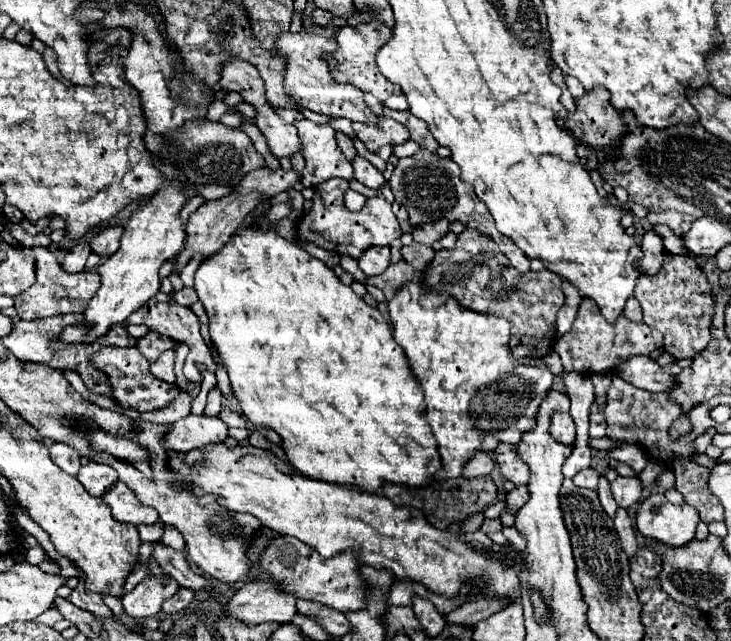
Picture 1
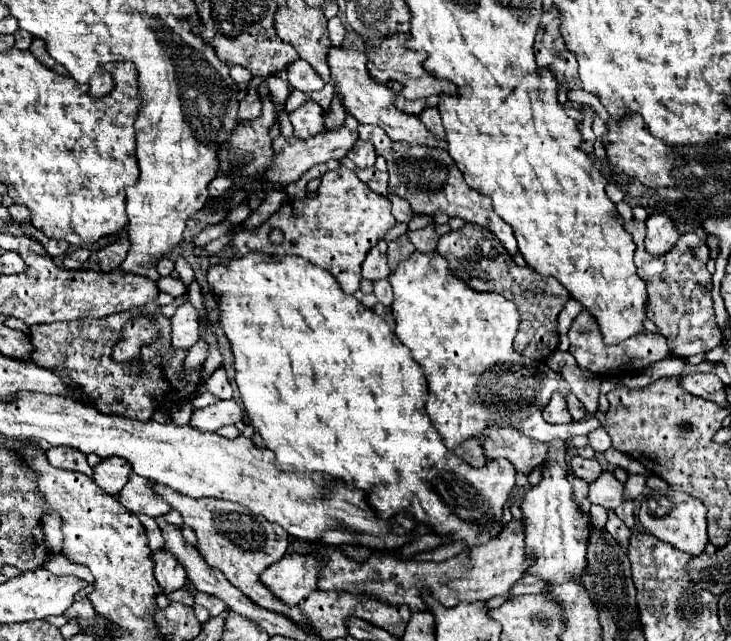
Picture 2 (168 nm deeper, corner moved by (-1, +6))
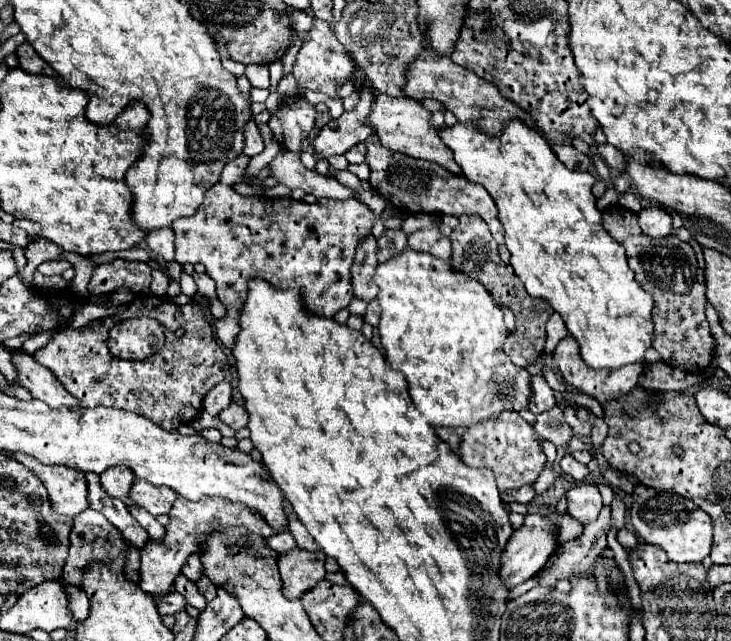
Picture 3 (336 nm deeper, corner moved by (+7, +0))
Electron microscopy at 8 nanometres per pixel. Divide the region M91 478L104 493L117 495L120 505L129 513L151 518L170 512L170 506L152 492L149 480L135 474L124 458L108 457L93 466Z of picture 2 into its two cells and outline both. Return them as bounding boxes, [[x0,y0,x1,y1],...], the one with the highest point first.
[[91,457,133,495],[117,471,170,518]]

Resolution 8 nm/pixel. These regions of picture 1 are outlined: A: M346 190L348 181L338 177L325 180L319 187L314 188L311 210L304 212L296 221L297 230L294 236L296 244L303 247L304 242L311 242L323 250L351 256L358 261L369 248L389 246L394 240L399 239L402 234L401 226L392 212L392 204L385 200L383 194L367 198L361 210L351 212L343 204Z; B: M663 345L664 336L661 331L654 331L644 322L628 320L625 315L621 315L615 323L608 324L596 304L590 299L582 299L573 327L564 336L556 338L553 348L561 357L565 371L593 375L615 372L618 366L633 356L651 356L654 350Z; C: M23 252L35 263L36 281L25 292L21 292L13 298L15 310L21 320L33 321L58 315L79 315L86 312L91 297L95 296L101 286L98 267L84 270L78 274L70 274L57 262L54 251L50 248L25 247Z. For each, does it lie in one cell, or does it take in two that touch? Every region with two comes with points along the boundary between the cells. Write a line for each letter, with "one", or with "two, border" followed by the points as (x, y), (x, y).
A: one
B: one
C: one

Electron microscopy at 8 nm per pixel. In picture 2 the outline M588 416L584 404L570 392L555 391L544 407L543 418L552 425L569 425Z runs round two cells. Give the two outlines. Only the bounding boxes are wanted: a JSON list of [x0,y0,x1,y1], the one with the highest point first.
[[543,391,574,425],[565,392,588,423]]

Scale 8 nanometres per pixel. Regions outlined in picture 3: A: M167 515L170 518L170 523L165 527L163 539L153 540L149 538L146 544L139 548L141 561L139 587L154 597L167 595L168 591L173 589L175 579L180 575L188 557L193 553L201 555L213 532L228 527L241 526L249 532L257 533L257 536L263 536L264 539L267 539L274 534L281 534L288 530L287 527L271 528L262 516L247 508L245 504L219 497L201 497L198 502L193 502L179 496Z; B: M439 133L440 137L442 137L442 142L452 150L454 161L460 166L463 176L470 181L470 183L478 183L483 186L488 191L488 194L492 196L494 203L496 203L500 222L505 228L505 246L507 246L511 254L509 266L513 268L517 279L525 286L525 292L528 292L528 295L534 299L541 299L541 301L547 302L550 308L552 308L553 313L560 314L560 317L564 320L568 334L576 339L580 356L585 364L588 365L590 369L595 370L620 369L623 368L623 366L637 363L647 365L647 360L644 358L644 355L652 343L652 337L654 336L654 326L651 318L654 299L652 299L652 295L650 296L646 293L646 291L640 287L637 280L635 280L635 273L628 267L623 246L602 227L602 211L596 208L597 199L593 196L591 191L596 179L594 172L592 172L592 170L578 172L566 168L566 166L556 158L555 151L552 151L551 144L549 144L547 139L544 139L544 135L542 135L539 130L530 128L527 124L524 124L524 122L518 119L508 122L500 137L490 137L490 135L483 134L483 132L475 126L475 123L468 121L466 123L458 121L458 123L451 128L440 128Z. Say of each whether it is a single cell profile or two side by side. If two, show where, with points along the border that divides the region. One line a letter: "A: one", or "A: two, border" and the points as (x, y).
A: one
B: one

